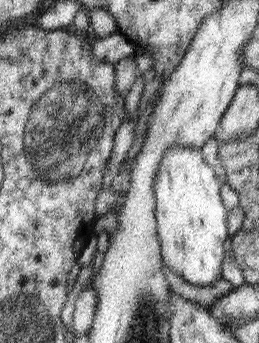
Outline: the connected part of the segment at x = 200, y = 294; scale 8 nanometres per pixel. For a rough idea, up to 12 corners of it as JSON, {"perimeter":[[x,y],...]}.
{"perimeter":[[164,262],[172,292],[203,307],[233,288],[223,278],[199,287],[180,278]]}

